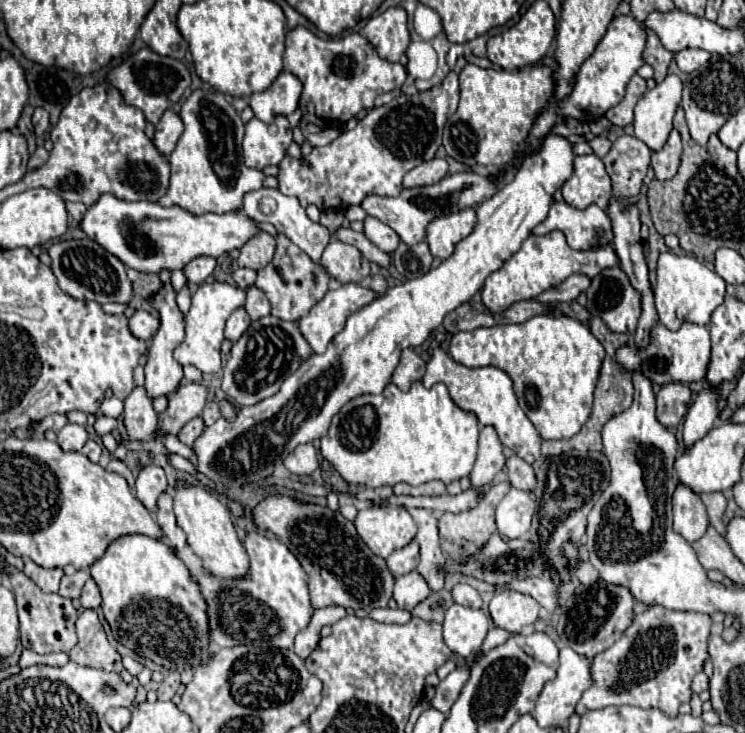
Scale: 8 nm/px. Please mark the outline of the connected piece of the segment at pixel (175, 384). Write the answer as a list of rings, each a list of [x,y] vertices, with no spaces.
[[[167,282],[167,284],[161,284],[159,292],[149,298],[151,306],[159,314],[159,330],[155,332],[153,342],[147,350],[147,364],[145,364],[145,388],[147,388],[149,398],[167,396],[167,394],[175,392],[179,388],[181,378],[183,378],[183,366],[173,358],[173,350],[185,338],[185,320],[183,320],[183,312],[179,310],[179,306],[175,302],[175,296],[177,296],[177,292],[173,290],[171,282]]]

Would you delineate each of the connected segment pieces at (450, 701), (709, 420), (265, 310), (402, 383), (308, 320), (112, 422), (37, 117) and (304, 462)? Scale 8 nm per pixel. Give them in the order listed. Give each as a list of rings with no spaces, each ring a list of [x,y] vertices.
[[[455,668],[445,680],[441,680],[441,684],[435,688],[435,698],[433,698],[433,708],[435,710],[443,710],[443,714],[449,712],[449,708],[455,704],[463,684],[469,678],[469,668]]]
[[[707,388],[697,396],[695,404],[689,408],[685,416],[685,430],[683,430],[685,446],[689,448],[693,440],[705,436],[705,432],[713,428],[713,422],[717,422],[717,396],[715,388]]]
[[[257,286],[247,288],[245,310],[247,310],[247,314],[249,314],[251,320],[259,320],[261,316],[269,314],[269,300],[265,298],[265,294]]]
[[[405,348],[405,352],[401,354],[401,360],[399,360],[399,366],[393,372],[391,382],[401,390],[409,390],[411,382],[421,380],[423,374],[425,374],[423,358],[413,348]]]
[[[343,284],[329,290],[307,316],[299,320],[299,330],[315,354],[325,352],[329,340],[345,328],[345,322],[359,308],[371,304],[377,296],[361,284]]]
[[[99,414],[99,416],[97,416],[95,430],[97,430],[101,436],[103,436],[103,434],[107,434],[107,432],[111,432],[115,426],[117,426],[117,420],[115,420],[115,418],[109,418],[109,416],[103,416],[103,414]]]
[[[35,108],[33,126],[35,126],[35,134],[41,138],[45,134],[45,130],[49,128],[49,112],[45,108]]]
[[[301,444],[297,446],[293,452],[289,452],[289,456],[285,458],[285,468],[297,476],[309,476],[317,470],[319,466],[319,458],[317,458],[317,450],[313,444]]]

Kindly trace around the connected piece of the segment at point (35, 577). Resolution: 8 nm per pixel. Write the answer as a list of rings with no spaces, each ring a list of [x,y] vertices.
[[[23,558],[25,562],[25,576],[29,576],[43,592],[57,592],[59,590],[59,582],[63,576],[63,568],[41,568],[37,566],[31,558]]]

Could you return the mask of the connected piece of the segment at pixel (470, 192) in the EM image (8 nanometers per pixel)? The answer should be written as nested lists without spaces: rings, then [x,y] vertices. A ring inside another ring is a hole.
[[[459,172],[459,174],[445,176],[441,182],[431,184],[431,186],[407,188],[395,198],[367,196],[361,202],[361,208],[367,212],[367,216],[375,216],[375,218],[383,220],[387,226],[391,226],[397,232],[397,236],[401,238],[401,242],[413,246],[413,244],[425,240],[427,222],[431,222],[433,218],[437,218],[441,214],[449,214],[449,212],[469,208],[473,204],[481,204],[485,198],[493,196],[501,188],[501,184],[503,182],[497,178],[497,174],[493,174],[491,178],[483,178],[483,176],[475,174],[475,172]]]

